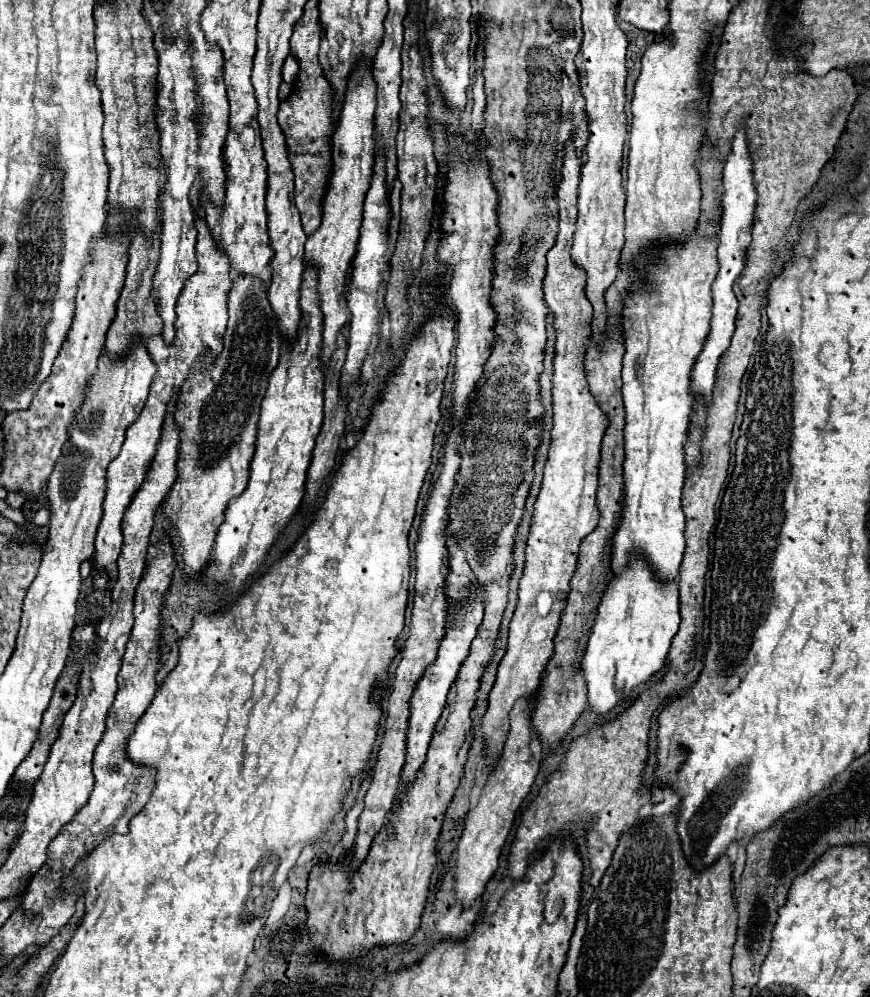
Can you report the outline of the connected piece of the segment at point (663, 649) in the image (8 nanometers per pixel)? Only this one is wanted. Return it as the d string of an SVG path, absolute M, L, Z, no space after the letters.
M645 567L625 571L621 579L613 577L597 607L593 633L581 661L581 673L587 683L587 707L595 715L603 717L617 705L615 679L623 679L623 693L629 695L637 685L647 683L665 667L671 639L679 631L679 621L677 583L673 587L657 587Z

